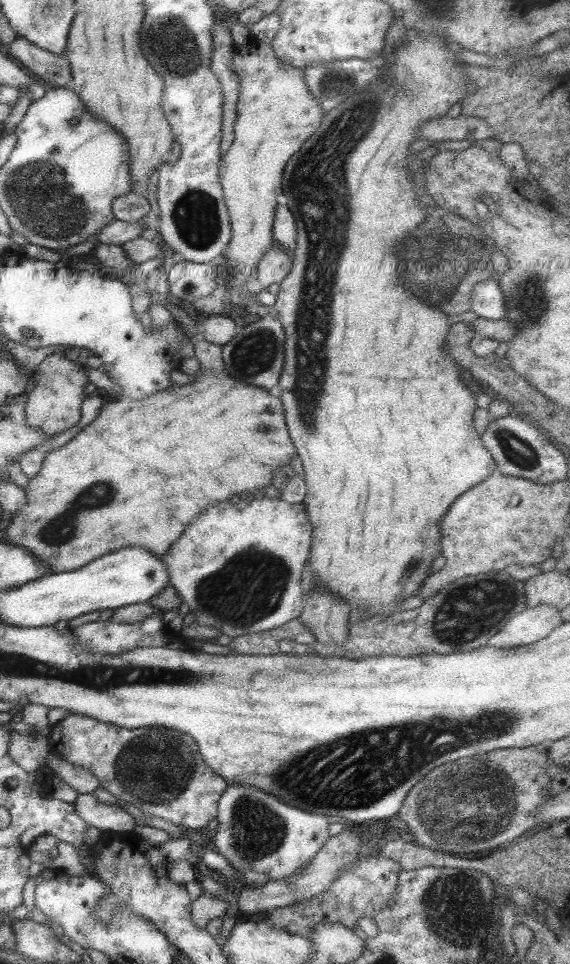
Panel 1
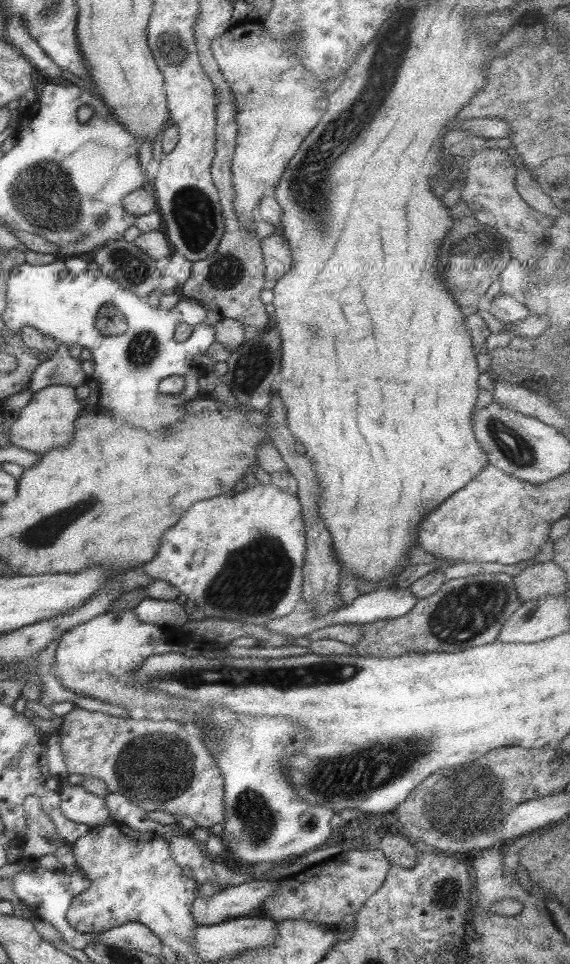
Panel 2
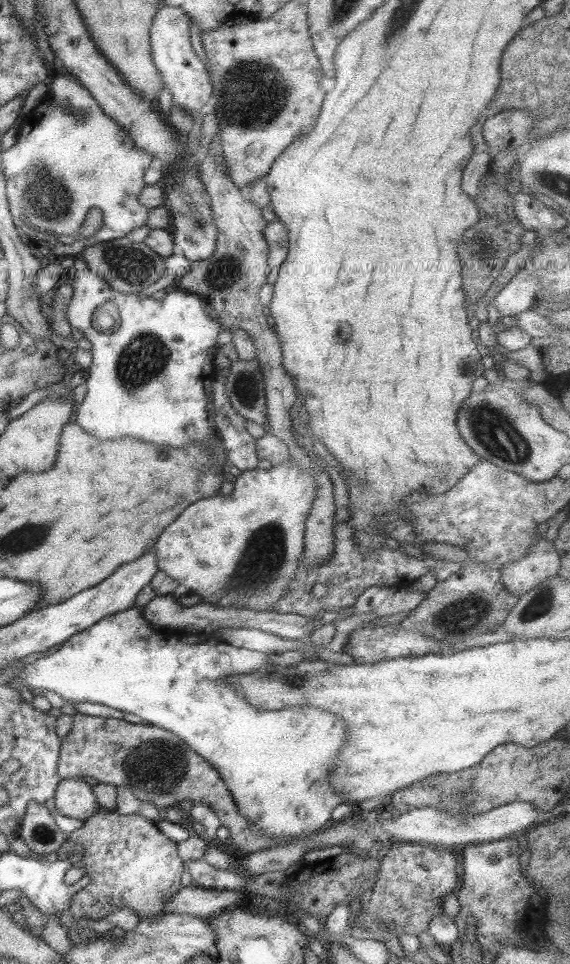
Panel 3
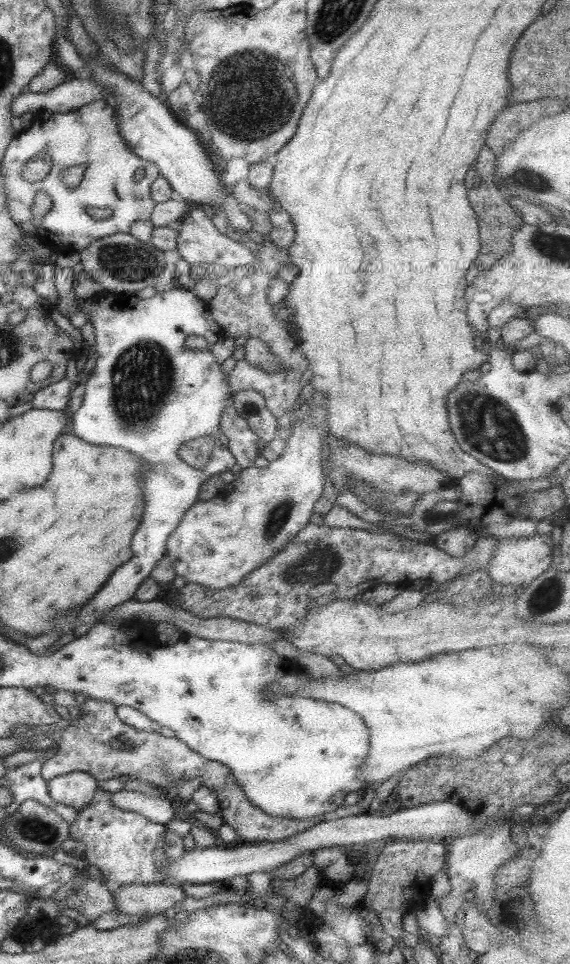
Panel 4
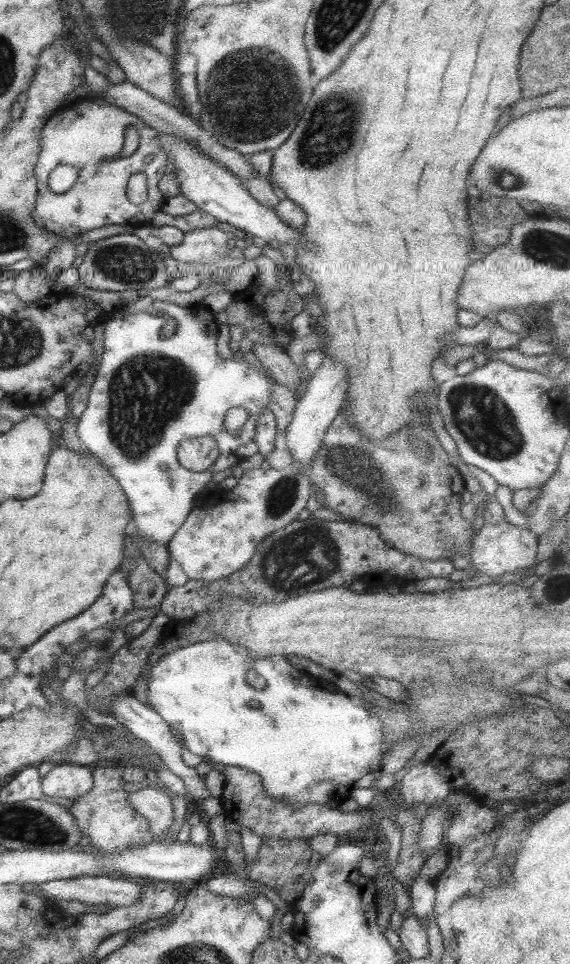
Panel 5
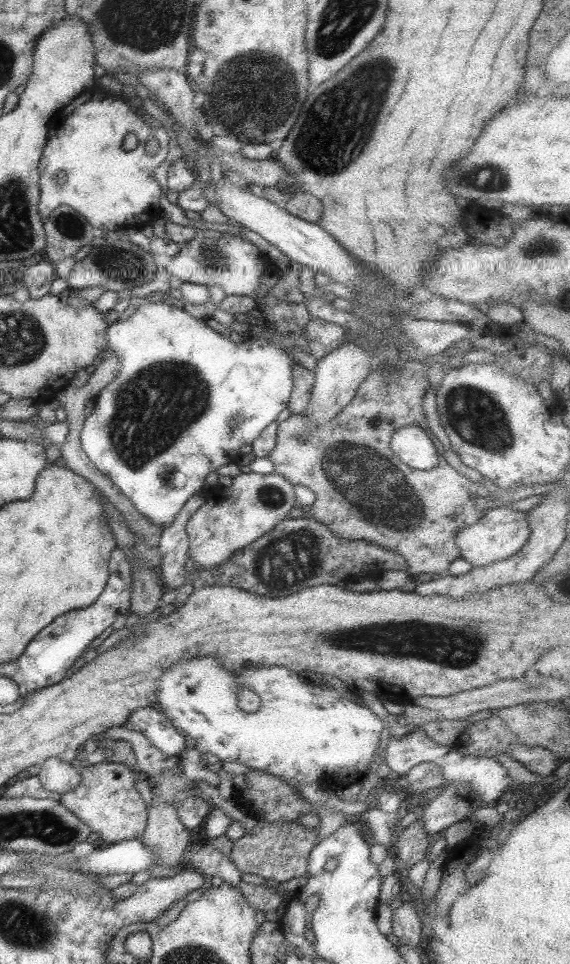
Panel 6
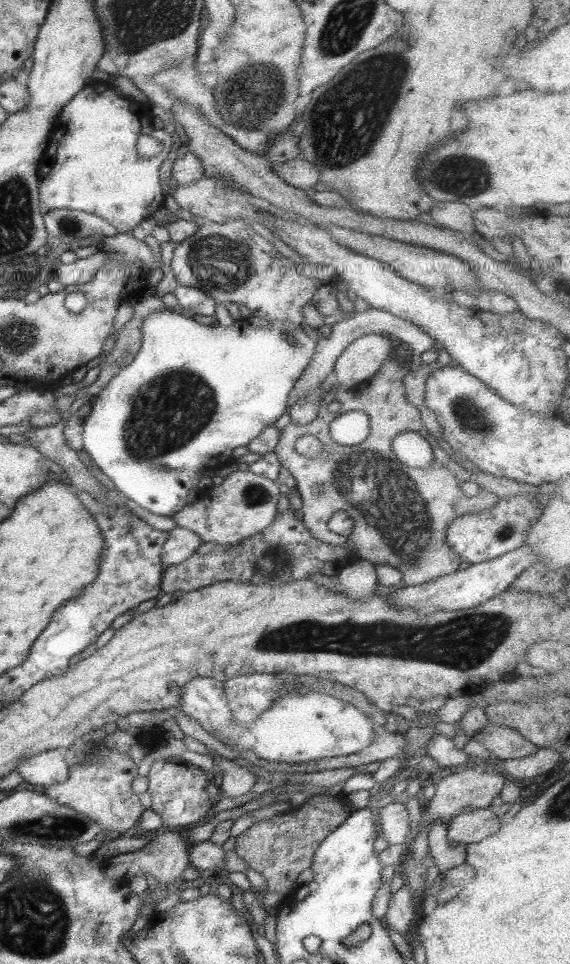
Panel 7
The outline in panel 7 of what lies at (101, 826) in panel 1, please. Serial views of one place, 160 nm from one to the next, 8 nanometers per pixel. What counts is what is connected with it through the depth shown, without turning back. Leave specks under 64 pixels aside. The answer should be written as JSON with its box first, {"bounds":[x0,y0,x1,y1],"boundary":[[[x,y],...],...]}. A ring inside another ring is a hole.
{"bounds":[15,750,68,787],"boundary":[[[62,750],[41,752],[16,766],[15,772],[27,784],[40,787],[59,784],[68,775],[68,766],[63,760]]]}

